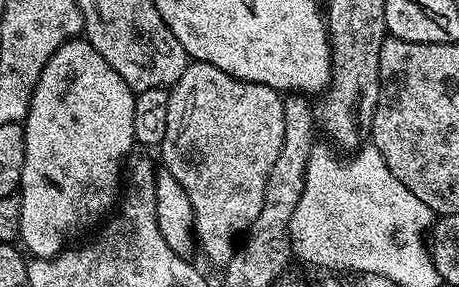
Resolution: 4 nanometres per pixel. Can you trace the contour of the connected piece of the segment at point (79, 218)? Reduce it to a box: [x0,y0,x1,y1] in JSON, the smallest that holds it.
[17,38,136,258]

